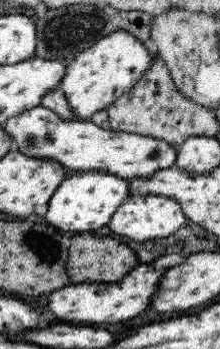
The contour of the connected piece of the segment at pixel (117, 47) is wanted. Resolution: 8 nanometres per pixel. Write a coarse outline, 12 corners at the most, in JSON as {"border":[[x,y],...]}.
{"border":[[115,31],[67,63],[60,89],[89,122],[151,68],[146,39]]}

